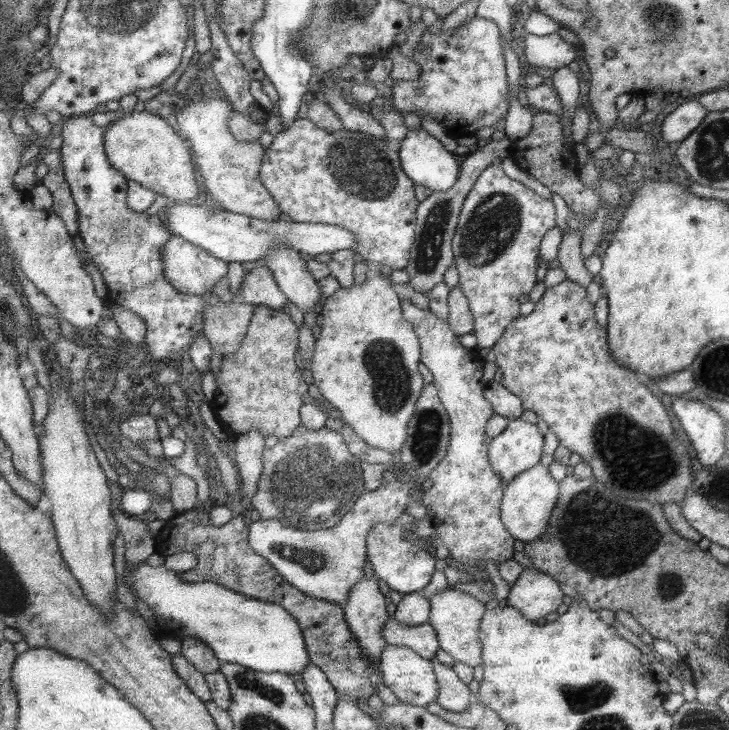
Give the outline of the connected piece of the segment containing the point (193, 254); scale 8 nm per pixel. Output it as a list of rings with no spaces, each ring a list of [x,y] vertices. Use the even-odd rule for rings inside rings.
[[[171,235],[162,248],[162,266],[165,277],[179,291],[201,297],[209,295],[213,286],[225,279],[228,264],[207,254],[201,246],[195,246],[183,237]]]

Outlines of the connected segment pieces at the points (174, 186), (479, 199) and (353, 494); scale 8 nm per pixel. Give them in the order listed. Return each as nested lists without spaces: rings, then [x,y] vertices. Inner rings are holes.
[[[147,111],[120,116],[105,131],[106,156],[114,170],[121,172],[126,180],[137,182],[167,200],[195,200],[197,196],[188,145],[167,122]]]
[[[499,166],[483,170],[475,180],[471,191],[465,196],[458,221],[451,239],[452,263],[458,273],[458,283],[468,300],[474,325],[476,348],[492,348],[505,332],[506,326],[517,317],[517,296],[527,294],[537,282],[535,262],[541,237],[555,226],[553,204],[529,190],[521,183],[511,180]]]
[[[300,422],[289,437],[278,440],[277,444],[262,452],[262,471],[250,504],[257,510],[261,520],[275,519],[284,527],[302,531],[332,527],[353,508],[355,498],[364,492],[359,461],[348,451],[338,432],[325,426],[317,430],[307,430]]]

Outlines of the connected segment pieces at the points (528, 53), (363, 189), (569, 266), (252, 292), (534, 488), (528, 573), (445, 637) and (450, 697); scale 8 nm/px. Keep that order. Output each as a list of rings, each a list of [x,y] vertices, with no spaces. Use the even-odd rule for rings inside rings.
[[[527,33],[524,36],[525,60],[534,67],[544,67],[548,72],[567,67],[569,62],[575,60],[573,44],[561,40],[557,33],[535,36]]]
[[[303,114],[291,127],[272,138],[262,158],[259,172],[263,187],[273,196],[283,217],[293,222],[340,226],[354,234],[352,252],[371,266],[388,266],[391,271],[405,269],[414,244],[415,206],[413,184],[403,172],[400,156],[389,150],[387,140],[347,129],[326,132],[315,127]]]
[[[571,229],[562,230],[561,240],[558,246],[557,262],[567,279],[579,283],[579,286],[587,286],[594,278],[583,267],[579,244],[581,234]]]
[[[265,267],[253,268],[244,273],[239,296],[234,301],[263,305],[273,310],[282,309],[288,303],[286,295],[275,282],[274,275]]]
[[[540,463],[519,473],[509,481],[503,490],[501,519],[515,540],[533,542],[549,528],[550,514],[558,502],[559,487],[547,467]]]
[[[532,568],[522,570],[518,580],[509,585],[504,605],[535,622],[538,618],[556,612],[563,598],[563,592],[555,579]]]
[[[451,586],[435,593],[429,604],[430,617],[427,624],[434,628],[438,646],[449,654],[454,662],[461,662],[471,669],[482,665],[482,642],[478,635],[481,633],[483,614],[486,613],[484,604]]]
[[[429,660],[438,683],[438,698],[436,703],[449,712],[465,712],[473,704],[473,693],[467,689],[467,684],[455,675],[455,670],[443,666],[435,660]]]

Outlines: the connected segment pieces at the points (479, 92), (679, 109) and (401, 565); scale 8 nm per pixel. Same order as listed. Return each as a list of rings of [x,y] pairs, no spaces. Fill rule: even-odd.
[[[467,20],[458,28],[441,35],[427,29],[413,49],[409,58],[419,68],[419,79],[403,81],[397,79],[391,86],[392,104],[396,112],[427,116],[436,120],[445,135],[453,140],[474,135],[483,127],[491,127],[507,110],[507,84],[505,82],[506,62],[501,56],[501,36],[490,20]],[[426,46],[430,47],[426,52]]]
[[[695,100],[679,104],[665,116],[661,126],[661,138],[668,144],[685,141],[702,124],[706,114],[706,107]]]
[[[404,510],[399,518],[393,524],[376,524],[367,533],[366,538],[366,560],[371,564],[374,576],[381,578],[390,590],[405,595],[408,593],[420,592],[427,586],[430,578],[433,576],[433,566],[435,558],[427,556],[423,550],[415,548],[411,542],[403,538],[403,528],[411,524],[411,516]]]

